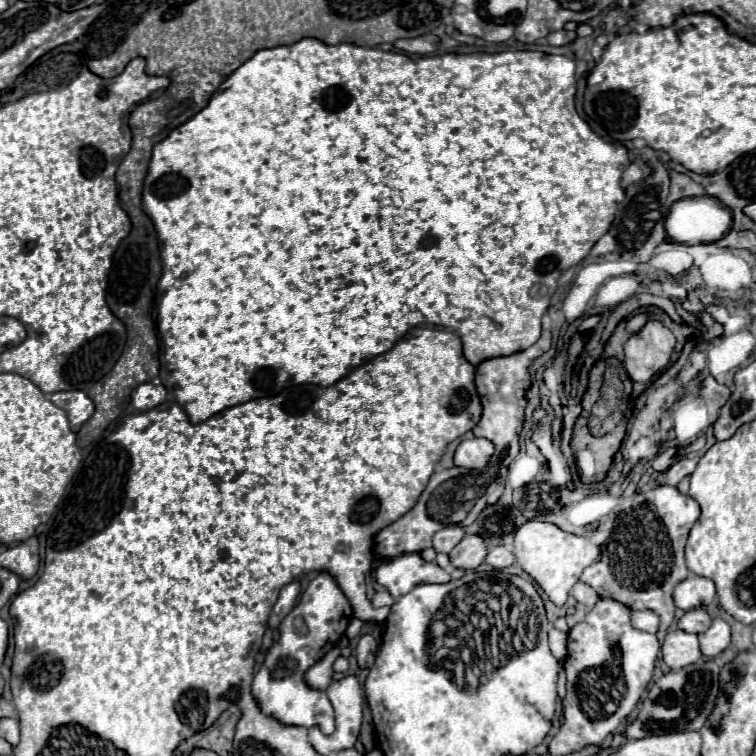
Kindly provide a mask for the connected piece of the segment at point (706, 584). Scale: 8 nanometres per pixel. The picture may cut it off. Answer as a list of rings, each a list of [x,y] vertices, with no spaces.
[[[692,575],[674,587],[672,597],[676,607],[688,611],[688,609],[710,605],[716,599],[716,587],[712,579]]]

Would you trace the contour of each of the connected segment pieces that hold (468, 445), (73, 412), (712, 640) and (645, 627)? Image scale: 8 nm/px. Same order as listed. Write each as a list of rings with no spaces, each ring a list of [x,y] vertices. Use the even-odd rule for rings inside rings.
[[[482,437],[464,439],[454,453],[454,465],[468,469],[484,469],[492,455],[494,455],[494,445],[488,439]]]
[[[58,391],[50,395],[50,401],[68,413],[70,429],[76,433],[84,421],[94,413],[94,403],[84,391]]]
[[[712,619],[712,625],[698,635],[698,641],[702,655],[716,657],[730,645],[730,625],[722,619]]]
[[[632,611],[630,613],[632,625],[640,631],[648,631],[648,633],[656,633],[658,631],[658,617],[652,611]]]

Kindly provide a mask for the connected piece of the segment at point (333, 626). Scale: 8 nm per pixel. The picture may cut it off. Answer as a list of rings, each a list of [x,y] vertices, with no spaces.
[[[318,573],[302,593],[292,613],[288,613],[280,623],[280,637],[272,645],[272,649],[268,649],[262,667],[252,679],[252,695],[264,715],[274,717],[282,725],[320,725],[322,733],[326,735],[334,731],[334,709],[330,705],[330,699],[324,691],[308,687],[304,683],[304,673],[308,671],[308,667],[320,661],[332,647],[338,645],[338,641],[346,633],[350,619],[350,601],[342,593],[334,577],[330,573]]]

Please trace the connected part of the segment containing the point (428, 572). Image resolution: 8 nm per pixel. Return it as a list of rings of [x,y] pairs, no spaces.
[[[418,553],[398,555],[394,559],[382,561],[374,571],[375,580],[388,589],[388,593],[398,599],[420,583],[448,583],[452,577],[444,569],[450,567],[448,555],[438,553],[436,563],[426,563]]]

